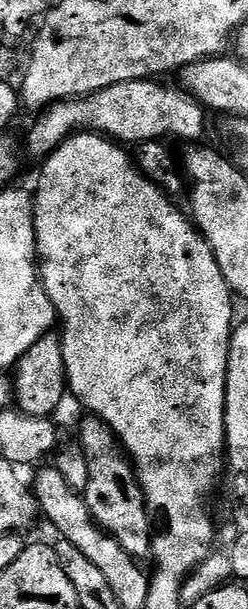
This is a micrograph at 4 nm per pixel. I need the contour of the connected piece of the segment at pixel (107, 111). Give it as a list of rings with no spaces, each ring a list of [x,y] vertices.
[[[153,79],[127,81],[90,95],[82,95],[79,99],[61,99],[34,118],[37,120],[25,143],[31,154],[48,157],[60,143],[78,132],[103,135],[121,145],[136,145],[152,139],[164,140],[169,137],[165,135],[193,139],[189,141],[200,140],[197,138],[205,131],[206,108],[178,86],[164,87],[161,83],[164,82]]]

